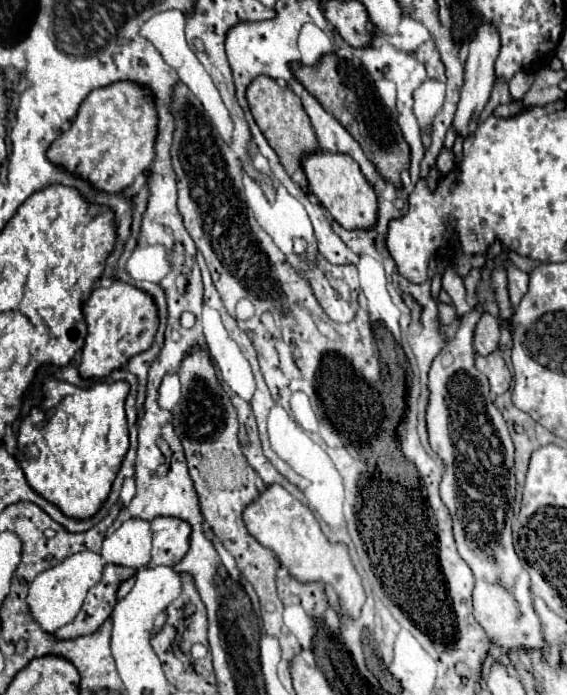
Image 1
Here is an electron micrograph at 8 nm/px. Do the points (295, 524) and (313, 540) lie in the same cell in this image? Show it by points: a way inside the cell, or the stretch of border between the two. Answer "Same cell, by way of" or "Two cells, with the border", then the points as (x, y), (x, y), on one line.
Same cell, by way of (309, 543)

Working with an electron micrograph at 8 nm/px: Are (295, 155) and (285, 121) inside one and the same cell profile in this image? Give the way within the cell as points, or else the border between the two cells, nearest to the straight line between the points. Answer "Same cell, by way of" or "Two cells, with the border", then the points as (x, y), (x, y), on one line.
Same cell, by way of (287, 139)

